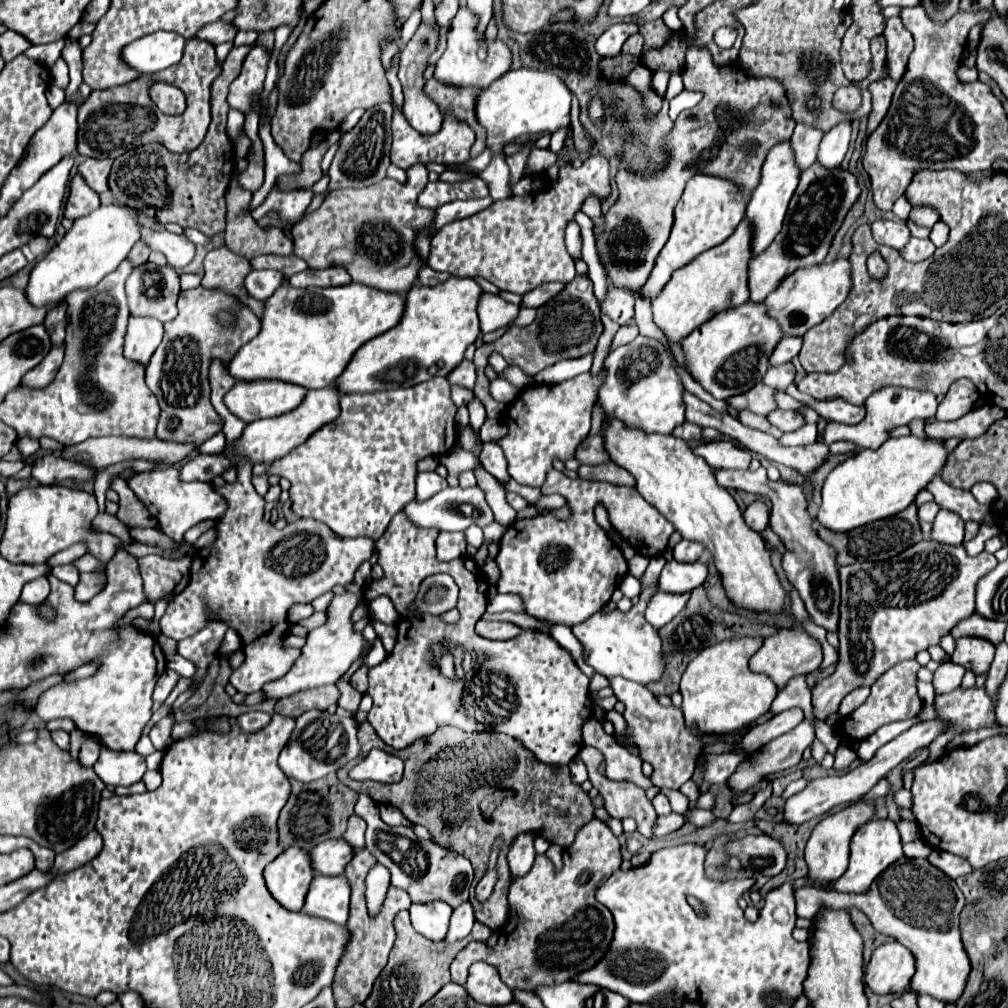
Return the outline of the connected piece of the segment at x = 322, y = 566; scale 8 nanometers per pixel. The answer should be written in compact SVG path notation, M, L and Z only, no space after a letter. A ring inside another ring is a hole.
M216 360L210 366L210 386L212 386L212 406L214 410L224 418L224 436L226 436L226 446L224 454L230 458L230 462L236 468L236 482L234 484L224 484L224 486L214 486L214 490L226 500L226 512L216 520L216 540L210 546L204 546L196 552L192 570L190 570L190 584L182 594L178 594L166 608L164 618L160 620L162 634L172 638L172 640L184 640L194 636L206 626L206 620L222 620L230 628L234 628L240 634L242 640L242 652L244 652L244 662L240 668L236 668L230 676L230 684L238 692L246 695L260 691L266 682L278 680L290 670L290 664L300 656L300 649L290 648L284 644L284 636L290 628L288 624L288 608L292 604L310 604L314 598L330 592L336 584L350 584L354 580L356 568L364 562L370 560L374 552L374 540L362 540L362 538L340 538L336 536L326 524L316 522L316 520L298 520L288 524L284 530L276 530L270 522L264 520L264 498L256 494L252 486L252 462L244 456L238 456L234 452L234 442L242 436L242 430L246 426L244 420L236 418L224 404L224 394L234 386L234 378L228 374L228 370Z

